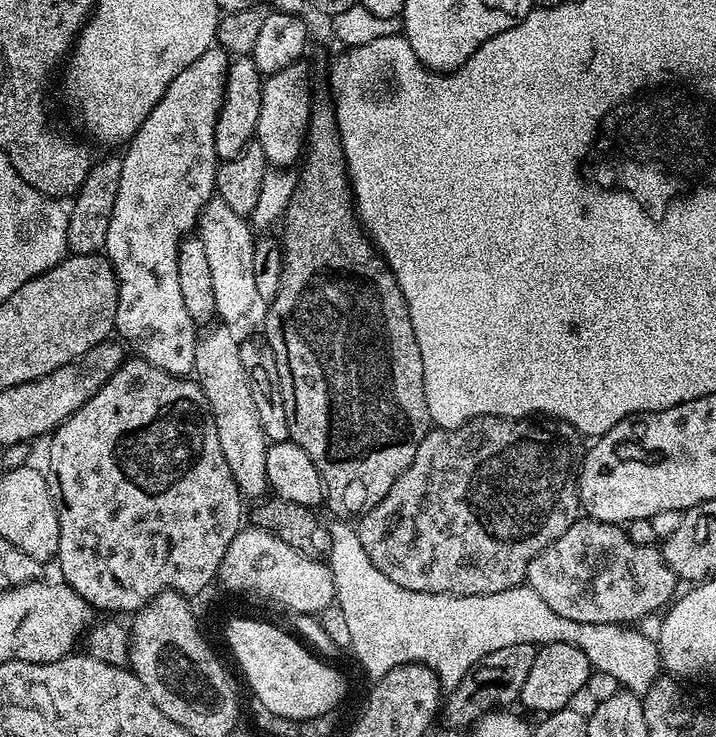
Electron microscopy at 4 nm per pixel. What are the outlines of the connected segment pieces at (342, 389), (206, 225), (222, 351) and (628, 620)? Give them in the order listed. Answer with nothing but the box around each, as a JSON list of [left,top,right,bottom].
[[268,126,432,518],[198,198,260,326],[194,327,270,498],[526,518,678,626]]

